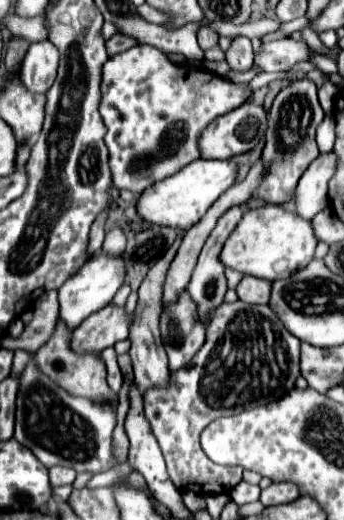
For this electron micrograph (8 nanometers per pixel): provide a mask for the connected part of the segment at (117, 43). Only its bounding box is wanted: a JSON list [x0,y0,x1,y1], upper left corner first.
[105,35,137,57]

